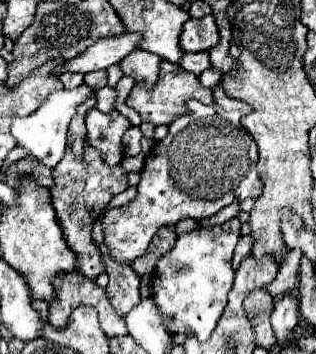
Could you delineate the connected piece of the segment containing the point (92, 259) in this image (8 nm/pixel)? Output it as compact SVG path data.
M85 140L81 156L77 156L67 146L63 160L53 168L53 180L55 186L51 188L51 198L53 198L59 226L63 230L63 238L67 240L69 248L77 254L77 270L87 278L95 280L99 274L105 272L105 266L101 264L99 246L91 238L91 226L99 218L99 212L111 202L111 198L129 186L127 174L119 164L115 168L105 166L101 154Z

